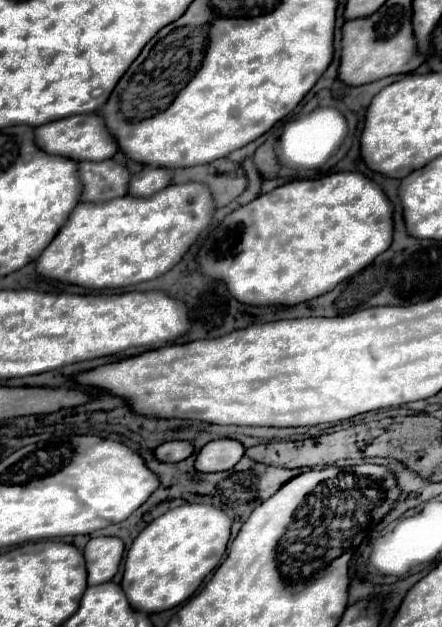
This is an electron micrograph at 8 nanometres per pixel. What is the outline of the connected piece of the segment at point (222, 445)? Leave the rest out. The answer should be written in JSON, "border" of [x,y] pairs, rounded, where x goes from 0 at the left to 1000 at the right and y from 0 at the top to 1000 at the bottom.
{"border":[[[498,699],[471,705],[443,730],[443,746],[452,753],[498,753],[498,750],[520,750],[548,727],[552,727],[552,711],[529,702],[529,699]]]}

